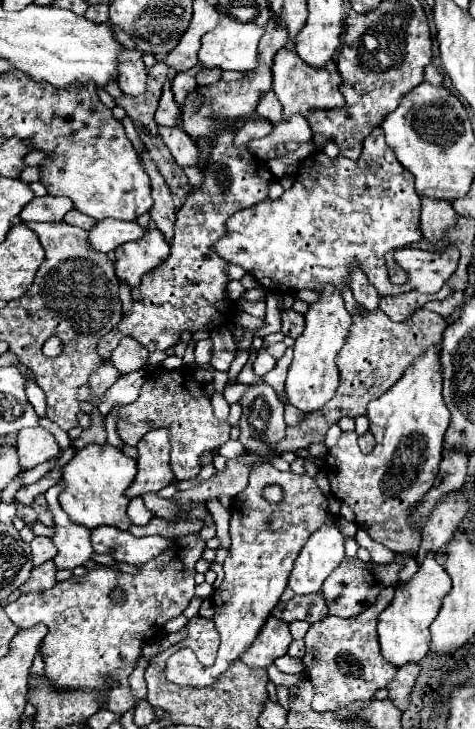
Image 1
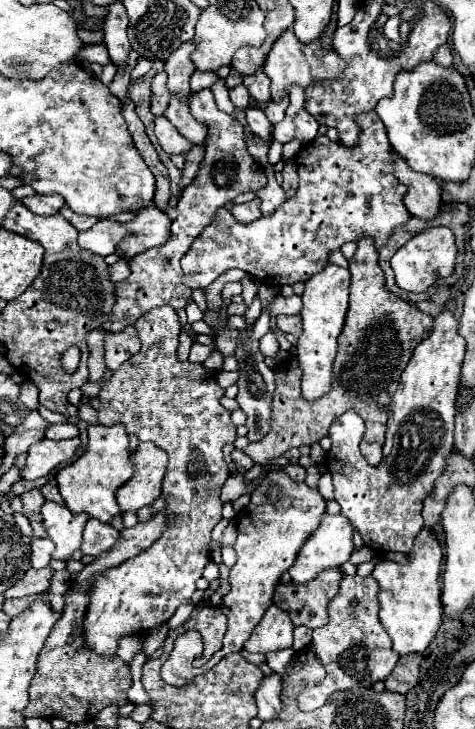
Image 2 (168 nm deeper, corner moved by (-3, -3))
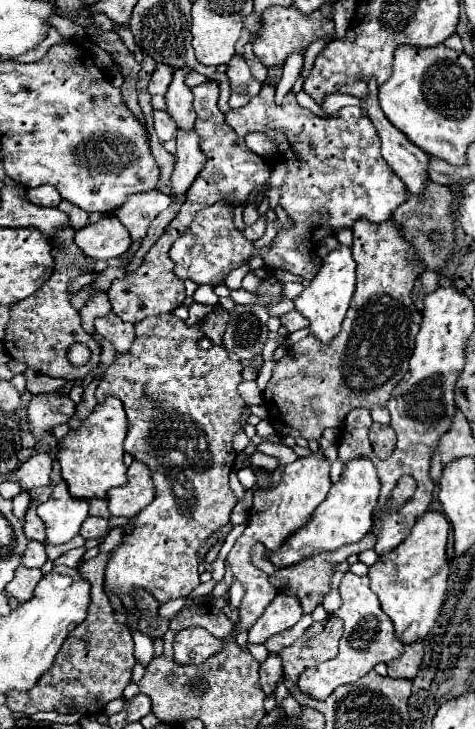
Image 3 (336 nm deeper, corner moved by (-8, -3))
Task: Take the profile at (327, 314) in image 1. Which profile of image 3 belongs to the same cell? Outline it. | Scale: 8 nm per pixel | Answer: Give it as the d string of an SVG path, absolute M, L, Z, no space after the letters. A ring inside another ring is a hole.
M339 246L323 258L323 266L317 272L317 276L293 300L295 310L299 310L309 320L309 330L321 344L327 346L327 342L333 342L333 338L341 330L341 322L349 310L353 292L355 292L355 262L353 262L351 250L347 246Z

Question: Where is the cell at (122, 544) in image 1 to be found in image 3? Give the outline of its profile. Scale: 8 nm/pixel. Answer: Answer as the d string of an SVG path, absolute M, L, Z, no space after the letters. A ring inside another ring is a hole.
M89 516L89 518L83 522L83 526L81 526L81 536L83 536L85 540L95 538L95 540L99 540L99 542L101 542L101 540L105 540L105 538L107 538L109 530L111 530L111 526L109 526L109 522L107 522L105 518Z

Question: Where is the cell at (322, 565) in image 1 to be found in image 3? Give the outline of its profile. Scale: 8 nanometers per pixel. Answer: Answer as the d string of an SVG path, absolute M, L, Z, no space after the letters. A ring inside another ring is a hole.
M357 458L349 462L349 466L343 470L341 480L331 486L325 502L313 512L311 520L297 530L277 554L273 554L271 562L279 568L293 566L301 562L303 558L309 558L317 552L331 552L341 546L349 546L359 542L369 530L371 530L371 512L379 498L379 476L373 464L367 458Z

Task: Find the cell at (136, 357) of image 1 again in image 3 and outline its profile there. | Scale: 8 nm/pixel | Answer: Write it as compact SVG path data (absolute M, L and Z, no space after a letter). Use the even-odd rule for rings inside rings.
M109 314L105 318L97 318L95 330L103 338L107 338L119 354L129 352L129 346L133 344L133 338L135 338L135 326L131 322L123 322L115 314Z

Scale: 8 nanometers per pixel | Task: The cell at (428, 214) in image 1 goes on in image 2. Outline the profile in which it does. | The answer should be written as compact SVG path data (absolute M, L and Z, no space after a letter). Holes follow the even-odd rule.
M392 150L392 162L394 162L394 174L396 178L408 188L404 194L404 206L412 216L432 220L442 206L440 198L440 184L430 174L422 174L412 170L404 158L400 158Z

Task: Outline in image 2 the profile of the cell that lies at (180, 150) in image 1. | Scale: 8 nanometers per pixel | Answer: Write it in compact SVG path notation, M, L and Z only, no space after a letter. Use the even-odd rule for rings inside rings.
M164 116L154 118L154 132L166 154L186 154L190 150L186 138L182 138L180 132Z

